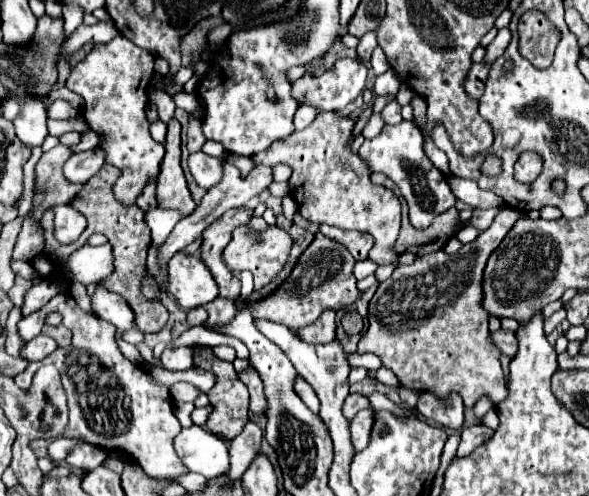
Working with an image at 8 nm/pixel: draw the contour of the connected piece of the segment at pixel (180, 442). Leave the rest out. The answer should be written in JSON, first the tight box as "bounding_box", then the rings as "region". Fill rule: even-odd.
{"bounding_box":[175,425,229,479],"region":[[[199,425],[181,429],[175,437],[175,451],[189,471],[201,473],[207,479],[229,471],[227,443]]]}

